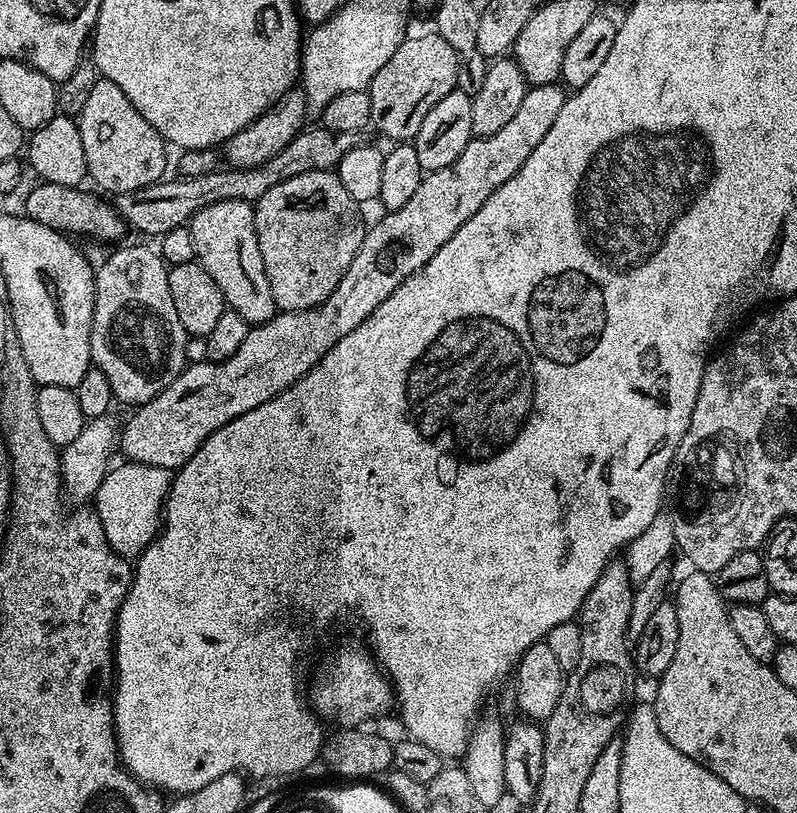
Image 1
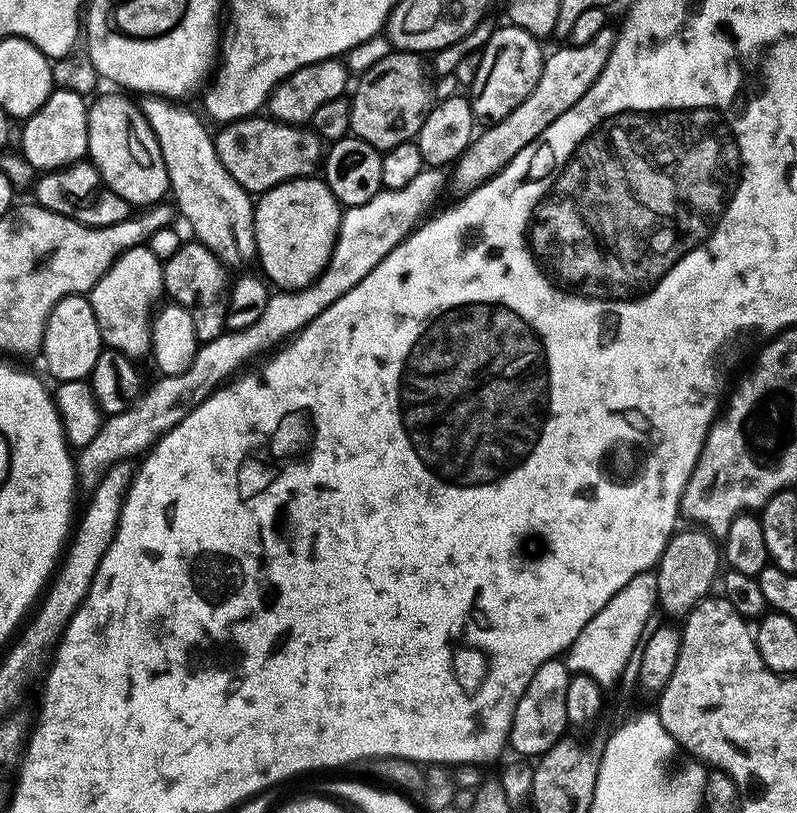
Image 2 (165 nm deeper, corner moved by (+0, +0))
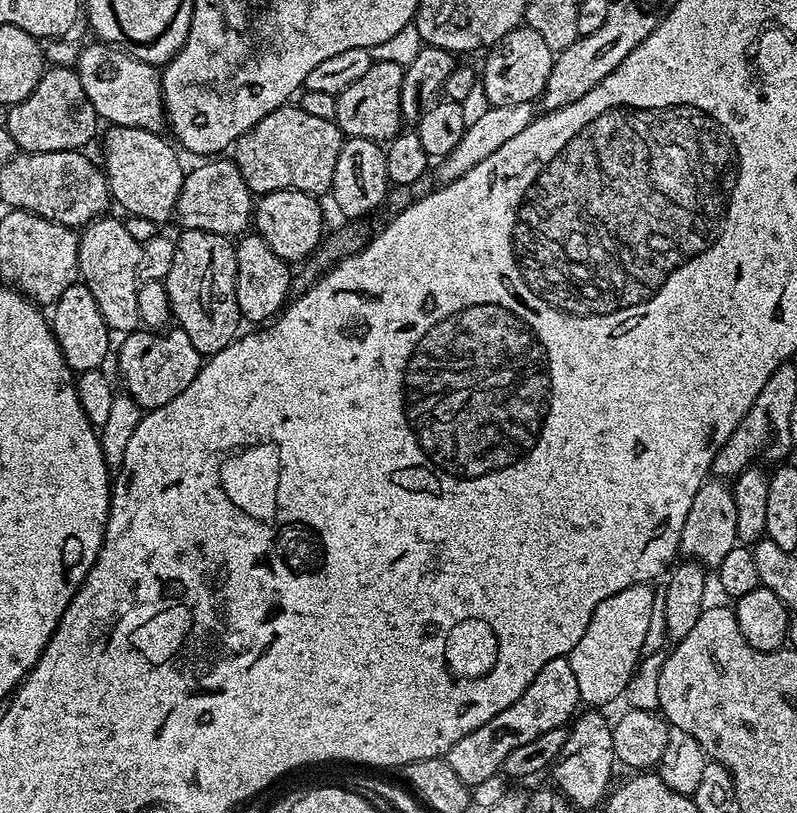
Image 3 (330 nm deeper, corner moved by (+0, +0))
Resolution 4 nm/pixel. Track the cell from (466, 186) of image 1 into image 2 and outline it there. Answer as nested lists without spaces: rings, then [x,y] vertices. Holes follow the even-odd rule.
[[[606,26],[590,42],[569,43],[568,48],[560,48],[557,52],[549,51],[544,57],[542,78],[538,78],[538,86],[534,86],[530,98],[526,98],[522,106],[510,110],[510,114],[506,114],[502,122],[487,125],[483,129],[485,132],[473,139],[451,169],[450,188],[452,186],[454,191],[460,192],[456,194],[467,194],[485,184],[492,176],[497,176],[514,158],[514,154],[530,146],[530,142],[534,142],[534,138],[538,138],[538,134],[542,134],[542,130],[546,130],[546,126],[550,126],[554,118],[566,114],[566,110],[570,110],[570,106],[574,106],[574,102],[578,102],[578,98],[582,98],[582,94],[590,90],[598,74],[602,74],[615,41],[616,32]]]

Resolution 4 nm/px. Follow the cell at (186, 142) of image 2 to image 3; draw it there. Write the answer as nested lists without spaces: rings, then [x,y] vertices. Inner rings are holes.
[[[91,43],[83,45],[75,70],[80,75],[82,90],[86,90],[86,98],[90,98],[97,117],[101,121],[109,120],[107,123],[112,126],[145,128],[148,132],[159,133],[160,127],[166,124],[161,69],[111,44]]]

